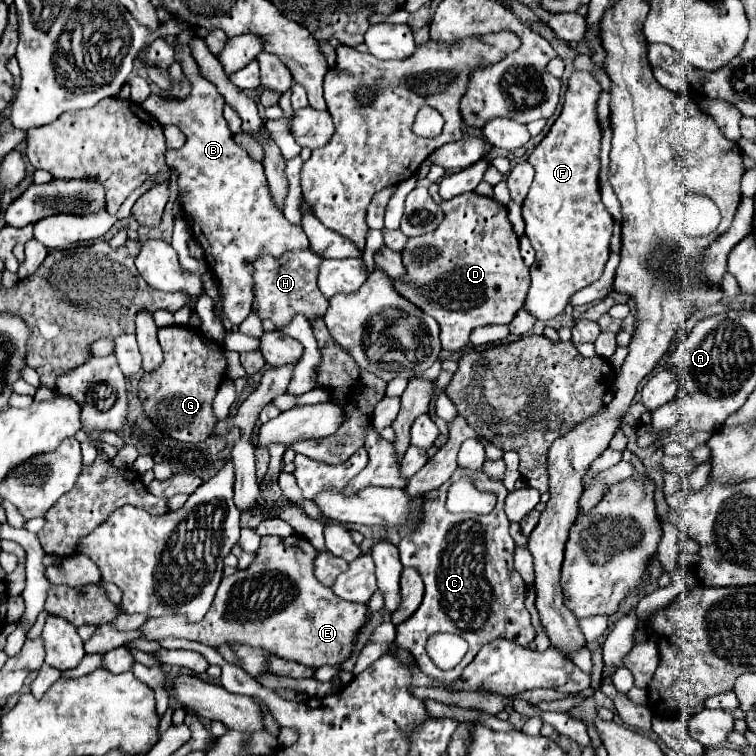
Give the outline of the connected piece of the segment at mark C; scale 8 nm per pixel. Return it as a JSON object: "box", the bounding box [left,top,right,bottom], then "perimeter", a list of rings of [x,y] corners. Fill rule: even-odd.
{"box":[396,469,536,687],"perimeter":[[[456,469],[444,485],[426,493],[420,527],[398,543],[402,565],[414,567],[420,573],[426,585],[426,593],[418,611],[396,627],[396,645],[412,651],[418,667],[426,673],[426,677],[440,681],[442,687],[448,687],[454,679],[458,679],[462,669],[470,665],[470,661],[486,643],[502,637],[518,645],[530,645],[536,637],[530,613],[524,607],[526,583],[514,569],[514,539],[508,533],[510,521],[504,513],[506,495],[508,493],[504,485],[498,479],[490,479],[484,471]],[[464,475],[476,477],[478,489],[494,491],[498,495],[498,503],[492,513],[472,515],[450,513],[446,509],[446,491],[450,483]],[[432,633],[458,633],[468,641],[470,649],[456,669],[444,673],[430,661],[424,647]]]}

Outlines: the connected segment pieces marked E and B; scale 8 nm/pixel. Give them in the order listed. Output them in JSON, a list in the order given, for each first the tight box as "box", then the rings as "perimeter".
[{"box":[140,535,366,669],"perimeter":[[[290,535],[286,539],[262,537],[260,549],[256,551],[256,559],[252,561],[252,565],[244,571],[236,571],[234,575],[222,579],[216,591],[216,597],[212,601],[212,607],[208,609],[202,621],[190,623],[182,615],[164,615],[158,619],[148,619],[140,631],[144,633],[146,639],[182,637],[182,639],[198,641],[212,647],[218,647],[226,641],[248,643],[248,645],[262,647],[276,657],[282,657],[286,661],[296,661],[312,669],[318,669],[322,665],[340,665],[348,661],[354,651],[356,637],[366,621],[366,609],[364,609],[366,605],[344,601],[336,597],[330,587],[322,585],[314,577],[314,557],[316,557],[316,549],[304,537],[302,539],[298,535]]]},{"box":[142,41,308,325],"perimeter":[[[176,41],[176,61],[192,83],[190,95],[172,101],[152,93],[142,103],[142,109],[152,113],[160,125],[176,125],[186,135],[182,149],[166,153],[166,163],[178,173],[178,195],[182,197],[184,219],[188,221],[194,239],[204,247],[204,259],[210,271],[220,281],[220,289],[224,291],[224,311],[232,325],[240,325],[252,311],[254,259],[262,253],[280,257],[292,249],[306,249],[308,239],[302,233],[302,227],[286,221],[282,209],[270,201],[262,163],[250,159],[248,153],[234,143],[222,117],[222,97],[214,85],[200,75],[198,65],[190,55],[190,47],[180,41]]]}]

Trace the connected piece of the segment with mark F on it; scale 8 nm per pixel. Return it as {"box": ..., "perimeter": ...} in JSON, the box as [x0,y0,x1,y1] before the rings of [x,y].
{"box":[522,71,614,321],"perimeter":[[[574,71],[568,79],[560,117],[528,157],[536,175],[530,193],[522,203],[522,217],[526,223],[526,235],[536,249],[536,261],[530,267],[532,283],[524,301],[524,311],[536,321],[548,321],[564,313],[570,297],[582,287],[598,281],[608,261],[614,219],[606,211],[598,189],[598,97],[600,85],[596,79],[590,73]]]}

